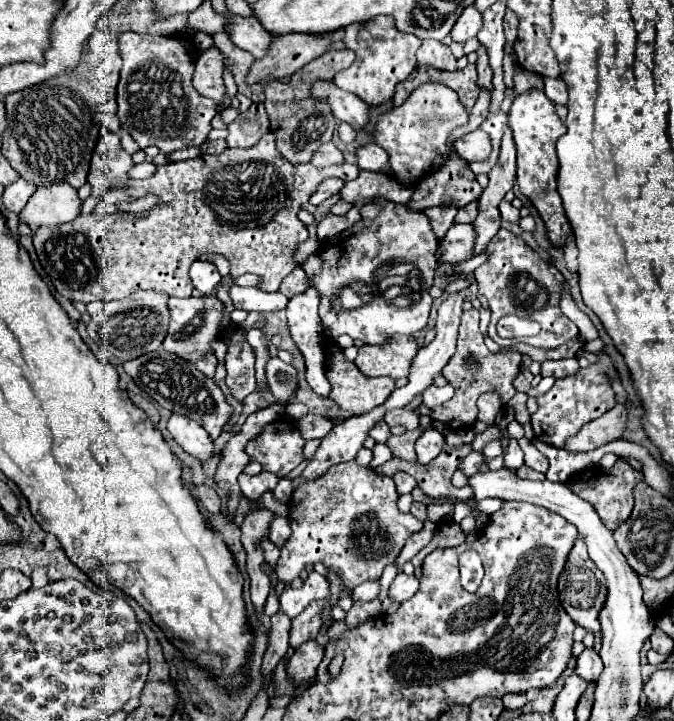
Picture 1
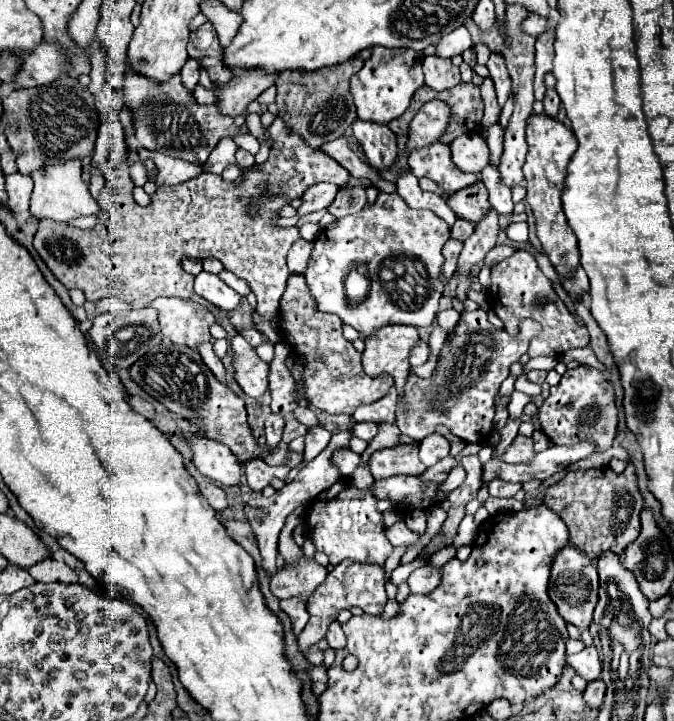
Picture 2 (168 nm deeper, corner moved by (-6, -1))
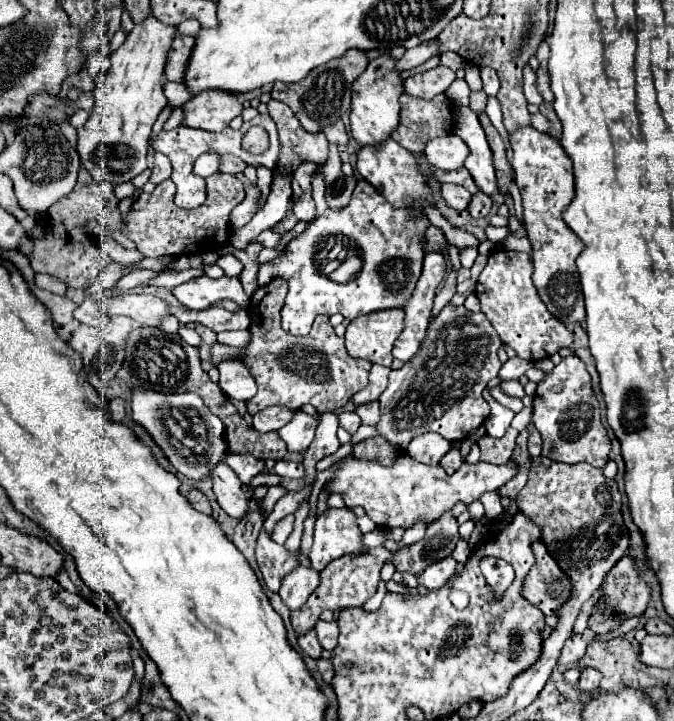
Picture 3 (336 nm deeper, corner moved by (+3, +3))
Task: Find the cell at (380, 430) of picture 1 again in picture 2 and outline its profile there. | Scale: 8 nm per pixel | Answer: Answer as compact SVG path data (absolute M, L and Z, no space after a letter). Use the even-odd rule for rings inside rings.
M361 422L361 424L355 424L355 426L353 426L353 434L355 434L357 438L367 440L367 442L377 434L377 430L379 430L379 426L373 424L373 422Z

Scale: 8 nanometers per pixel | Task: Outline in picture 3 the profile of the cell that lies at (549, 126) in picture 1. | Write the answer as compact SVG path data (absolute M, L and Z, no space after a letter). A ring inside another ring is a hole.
M532 126L518 128L508 138L514 152L512 166L516 172L516 184L522 194L526 234L532 244L532 262L534 262L534 286L540 300L546 308L564 322L564 326L574 328L576 324L584 326L584 296L580 288L580 276L576 272L576 258L584 250L582 240L566 226L562 212L574 200L574 174L572 162L566 156L558 140L548 134L538 132Z

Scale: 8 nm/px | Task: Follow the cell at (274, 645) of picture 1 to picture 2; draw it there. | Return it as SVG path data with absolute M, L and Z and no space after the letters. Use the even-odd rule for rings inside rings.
M289 598L289 600L283 600L281 602L281 610L291 618L291 622L293 622L293 632L295 632L295 636L303 630L303 626L307 624L307 620L309 620L309 614L307 614L307 610L305 610L305 600L301 600L301 598Z

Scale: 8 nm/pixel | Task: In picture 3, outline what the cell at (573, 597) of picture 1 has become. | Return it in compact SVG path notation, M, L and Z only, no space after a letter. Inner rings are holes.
M540 540L534 542L532 552L534 552L536 562L534 562L530 574L524 578L524 584L522 584L522 590L520 590L520 592L522 592L522 598L526 598L528 602L532 602L532 606L536 606L538 610L542 610L544 616L552 616L552 614L556 614L556 612L560 610L560 606L568 600L568 596L570 596L570 580L568 580L568 576L560 570L560 566L558 566L556 560L548 554L546 546L544 546Z

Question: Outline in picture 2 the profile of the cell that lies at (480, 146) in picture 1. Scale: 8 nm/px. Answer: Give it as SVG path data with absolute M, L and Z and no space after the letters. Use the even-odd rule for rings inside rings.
M463 134L449 146L455 166L463 172L479 174L489 164L489 146L479 134Z

